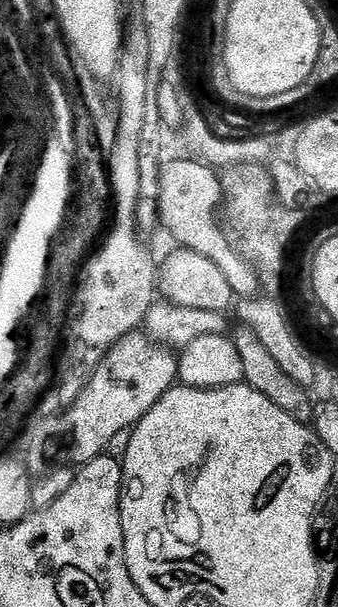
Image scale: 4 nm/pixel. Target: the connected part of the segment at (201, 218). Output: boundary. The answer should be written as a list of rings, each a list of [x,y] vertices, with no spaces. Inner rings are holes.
[[[198,158],[175,159],[162,168],[160,173],[159,221],[162,230],[167,230],[176,239],[180,248],[201,253],[201,257],[209,257],[221,273],[225,273],[225,281],[229,281],[229,289],[235,297],[255,297],[260,294],[259,275],[255,268],[243,258],[233,242],[232,236],[225,230],[221,218],[224,206],[223,179],[216,168],[200,161]]]

